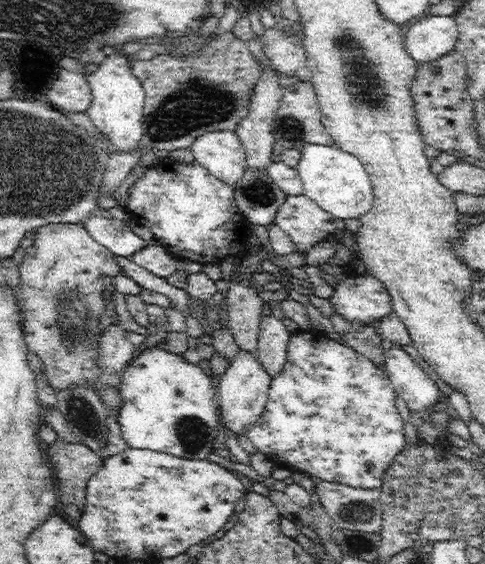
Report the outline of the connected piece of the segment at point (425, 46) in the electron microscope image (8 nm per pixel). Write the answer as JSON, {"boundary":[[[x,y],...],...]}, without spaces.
{"boundary":[[[429,16],[405,28],[404,48],[420,66],[433,65],[454,49],[458,29],[454,16]]]}

